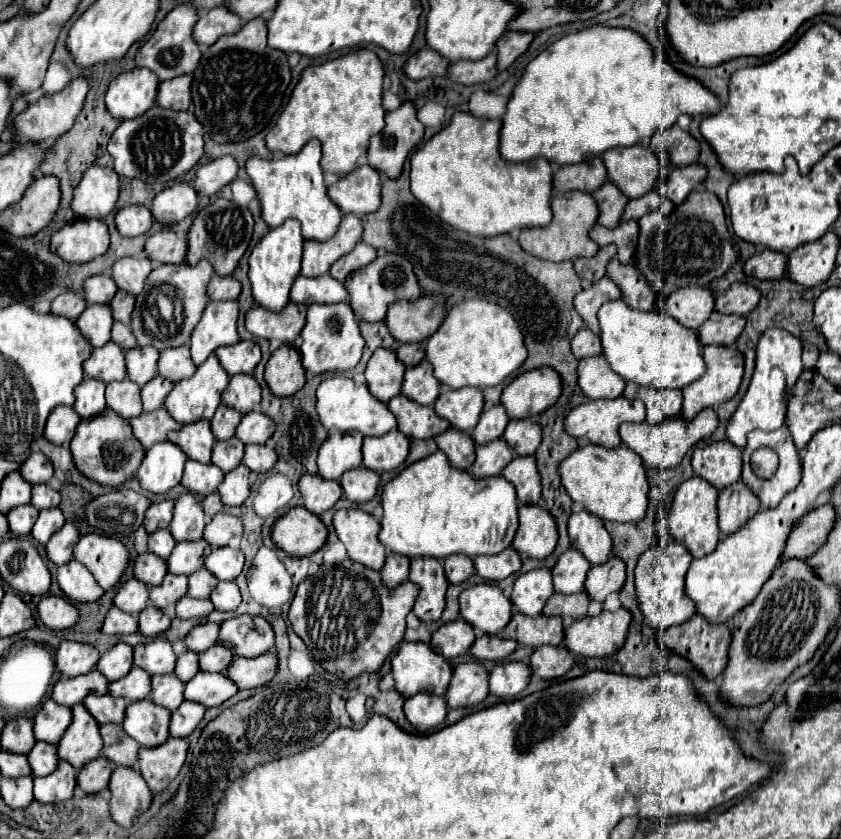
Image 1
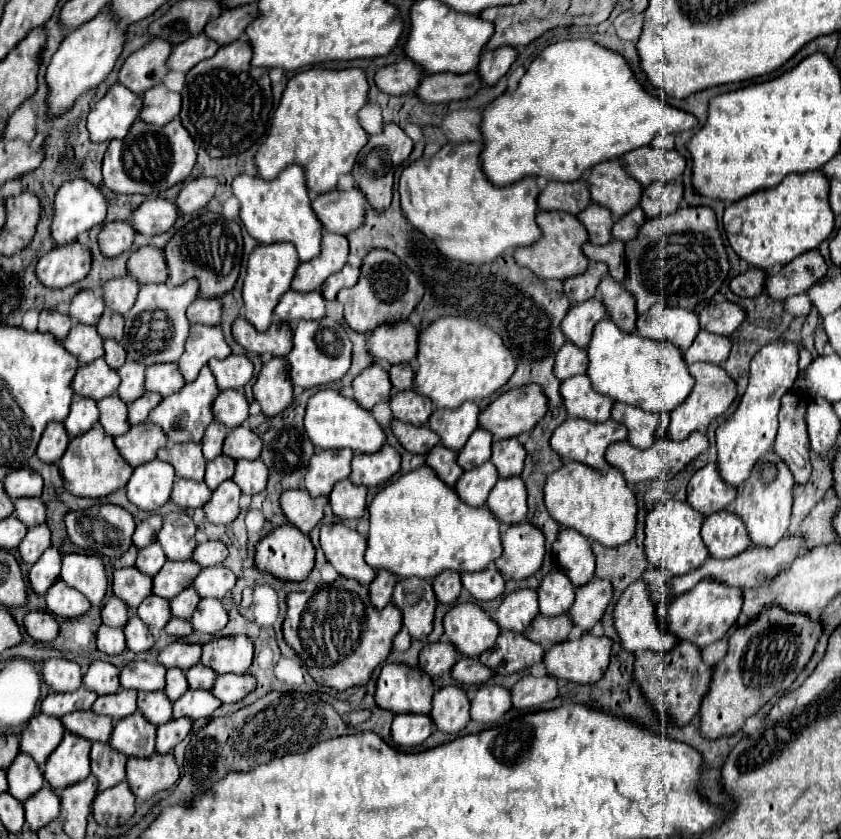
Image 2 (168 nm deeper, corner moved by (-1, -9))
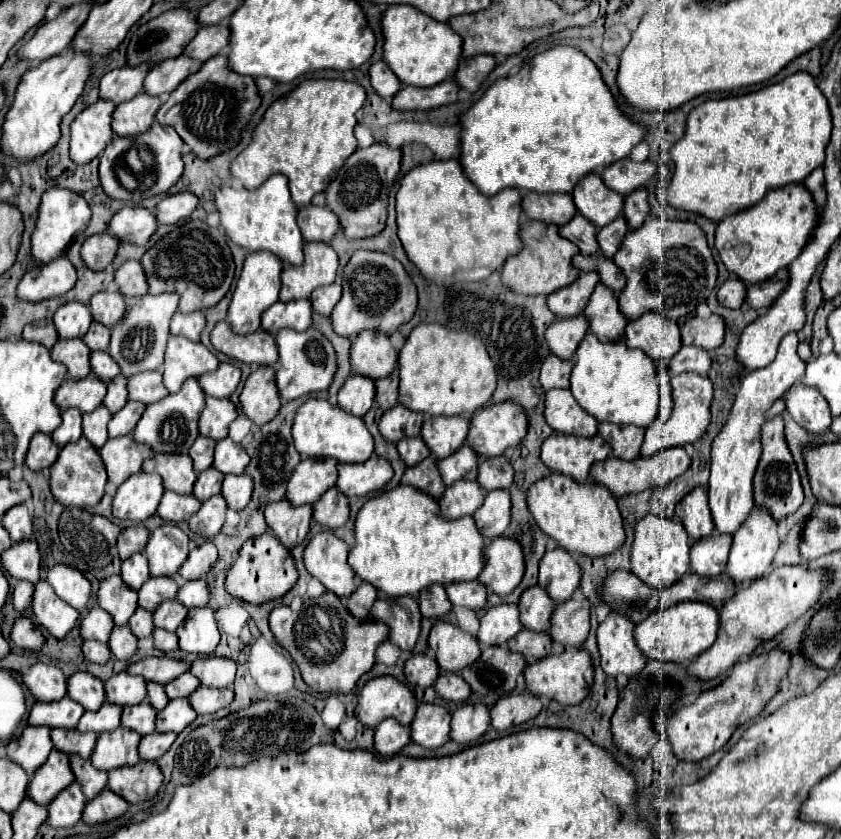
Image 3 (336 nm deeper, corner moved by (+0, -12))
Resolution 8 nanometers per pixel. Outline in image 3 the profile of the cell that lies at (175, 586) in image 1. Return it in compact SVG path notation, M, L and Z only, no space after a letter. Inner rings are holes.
M137 608L135 614L131 616L129 620L129 628L131 632L137 636L137 638L151 638L151 632L153 632L153 620L151 620L153 612L147 612L143 608Z

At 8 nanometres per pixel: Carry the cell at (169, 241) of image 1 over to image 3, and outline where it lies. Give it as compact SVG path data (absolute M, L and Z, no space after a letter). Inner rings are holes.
M127 260L121 264L121 268L115 272L115 282L119 284L119 292L123 296L143 296L149 292L147 276L139 260Z

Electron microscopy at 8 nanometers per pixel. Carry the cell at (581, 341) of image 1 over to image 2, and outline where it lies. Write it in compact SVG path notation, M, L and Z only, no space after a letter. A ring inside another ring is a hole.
M564 343L562 349L556 353L556 363L554 363L554 375L564 381L574 375L584 375L588 367L586 351L576 349L572 343Z

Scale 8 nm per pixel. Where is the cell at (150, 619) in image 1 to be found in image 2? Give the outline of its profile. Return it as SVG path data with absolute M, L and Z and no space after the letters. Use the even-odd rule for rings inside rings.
M136 613L130 615L128 623L124 625L124 635L126 635L126 649L134 653L148 651L154 645L154 637L148 633L148 627L136 617Z

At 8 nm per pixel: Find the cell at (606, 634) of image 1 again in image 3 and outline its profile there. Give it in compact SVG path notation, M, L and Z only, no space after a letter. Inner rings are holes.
M569 648L563 654L547 656L543 660L537 660L535 664L529 664L525 668L525 680L529 684L531 694L535 696L547 696L561 704L579 704L591 690L593 684L593 660L591 654L583 648Z

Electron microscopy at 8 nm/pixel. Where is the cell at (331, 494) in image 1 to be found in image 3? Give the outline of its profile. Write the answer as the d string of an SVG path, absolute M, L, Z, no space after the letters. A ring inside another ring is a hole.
M279 500L265 508L265 518L269 528L277 534L277 538L287 546L299 546L311 528L311 504L293 506L289 500Z

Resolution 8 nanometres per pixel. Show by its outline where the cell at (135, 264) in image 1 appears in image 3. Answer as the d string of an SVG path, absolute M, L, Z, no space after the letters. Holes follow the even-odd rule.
M99 292L91 298L89 306L93 320L105 326L115 326L119 320L123 320L125 298L119 296L119 292Z

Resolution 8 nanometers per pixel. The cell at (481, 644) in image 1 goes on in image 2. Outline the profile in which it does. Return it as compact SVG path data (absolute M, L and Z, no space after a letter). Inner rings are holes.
M460 657L456 661L456 665L452 667L450 675L460 685L482 685L492 677L492 673L488 673L488 669L484 669L484 665L480 665L476 659L470 659L470 657Z

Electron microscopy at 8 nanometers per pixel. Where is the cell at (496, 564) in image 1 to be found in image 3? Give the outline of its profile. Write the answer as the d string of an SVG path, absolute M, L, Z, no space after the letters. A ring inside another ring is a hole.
M477 580L447 584L447 596L453 606L465 606L471 610L479 610L487 604L487 588Z

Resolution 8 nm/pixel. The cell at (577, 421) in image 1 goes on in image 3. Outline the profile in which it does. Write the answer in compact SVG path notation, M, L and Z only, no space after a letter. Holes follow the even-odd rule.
M553 434L547 442L541 446L541 460L553 470L571 476L575 482L587 482L591 466L599 460L605 460L611 456L611 448L607 448L605 440L599 440L599 434L593 438L579 438L579 436L567 436L567 434Z

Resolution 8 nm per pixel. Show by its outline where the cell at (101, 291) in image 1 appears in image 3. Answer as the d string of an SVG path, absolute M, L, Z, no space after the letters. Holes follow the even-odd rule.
M67 302L55 312L53 322L61 338L83 338L93 322L91 308L87 304Z

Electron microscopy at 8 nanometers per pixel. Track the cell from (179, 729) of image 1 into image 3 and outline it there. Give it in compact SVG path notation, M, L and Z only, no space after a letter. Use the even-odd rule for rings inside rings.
M153 732L143 736L141 744L139 744L139 756L141 760L159 760L175 742L177 734L173 732Z

